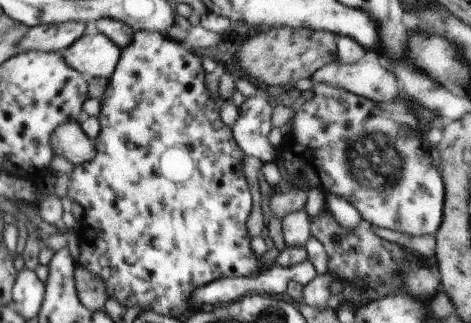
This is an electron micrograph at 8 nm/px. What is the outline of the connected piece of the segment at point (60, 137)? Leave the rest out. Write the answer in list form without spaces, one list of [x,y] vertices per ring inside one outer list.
[[[83,121],[68,122],[64,126],[60,126],[54,136],[52,136],[52,144],[54,150],[62,157],[70,160],[76,167],[88,162],[94,162],[98,156],[97,140],[92,140],[84,126]]]

